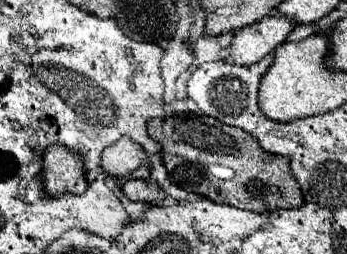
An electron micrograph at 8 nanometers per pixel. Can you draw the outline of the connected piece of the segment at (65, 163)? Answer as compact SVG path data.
M60 144L48 146L44 152L42 180L46 180L44 186L48 194L86 192L88 180L86 180L86 170L84 170L84 156L70 152L70 148L60 146Z

